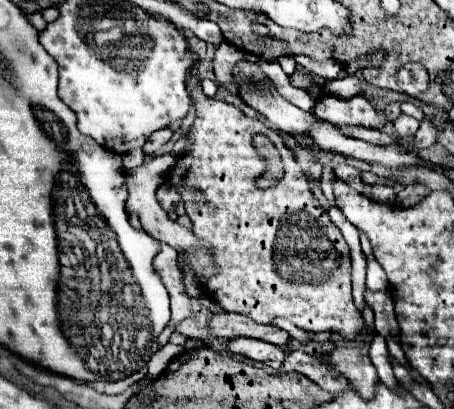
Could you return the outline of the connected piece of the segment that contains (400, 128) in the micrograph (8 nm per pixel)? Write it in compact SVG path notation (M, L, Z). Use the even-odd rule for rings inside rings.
M400 115L396 121L394 121L394 135L398 139L406 139L406 137L414 137L414 133L418 131L418 121L410 115Z

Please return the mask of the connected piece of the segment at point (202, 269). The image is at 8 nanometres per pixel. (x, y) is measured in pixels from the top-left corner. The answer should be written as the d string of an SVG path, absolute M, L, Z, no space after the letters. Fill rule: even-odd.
M166 153L166 155L160 155L156 159L152 159L150 163L144 163L140 165L138 169L132 169L128 171L126 175L126 183L128 183L128 203L126 203L126 211L128 213L138 213L140 215L140 221L142 221L142 229L152 235L154 239L158 239L160 243L166 243L170 247L174 247L178 253L184 253L184 283L186 283L186 293L190 297L202 297L204 295L204 281L214 275L212 271L214 269L214 247L204 241L204 239L198 239L192 231L188 231L186 227L178 225L176 221L170 221L168 213L160 207L160 203L156 201L156 189L160 187L160 183L166 181L168 177L168 171L172 169L174 165L174 159L176 155L174 153Z

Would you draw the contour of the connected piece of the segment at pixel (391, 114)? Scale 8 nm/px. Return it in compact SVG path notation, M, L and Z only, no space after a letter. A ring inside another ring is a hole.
M322 95L318 97L312 113L318 119L326 119L328 123L334 123L338 127L364 127L364 129L382 129L386 123L392 123L402 111L398 103L388 103L386 117L376 113L374 107L362 97L352 99L340 99L334 95Z

